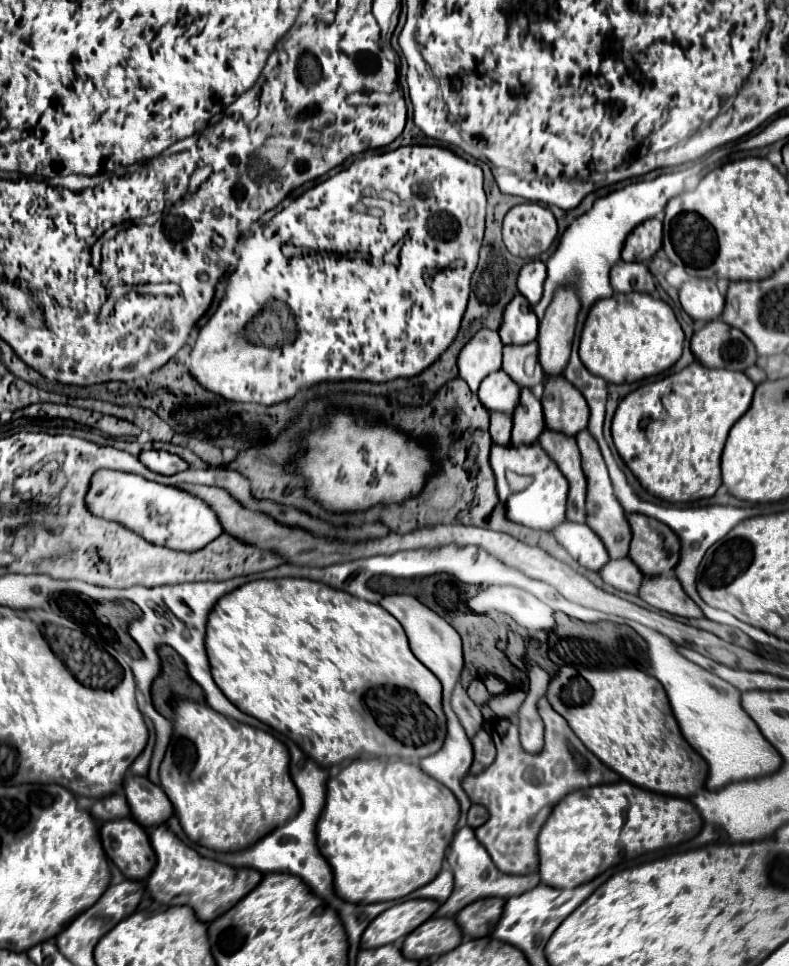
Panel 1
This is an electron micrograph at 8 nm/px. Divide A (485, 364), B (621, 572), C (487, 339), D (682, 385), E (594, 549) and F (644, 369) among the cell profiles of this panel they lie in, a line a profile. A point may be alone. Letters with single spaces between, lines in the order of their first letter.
A C
B
D
E
F

